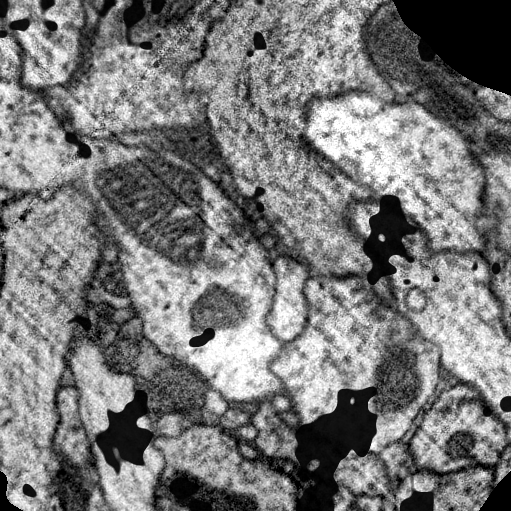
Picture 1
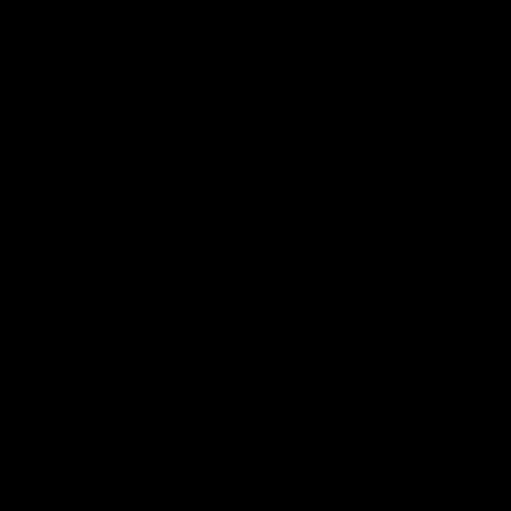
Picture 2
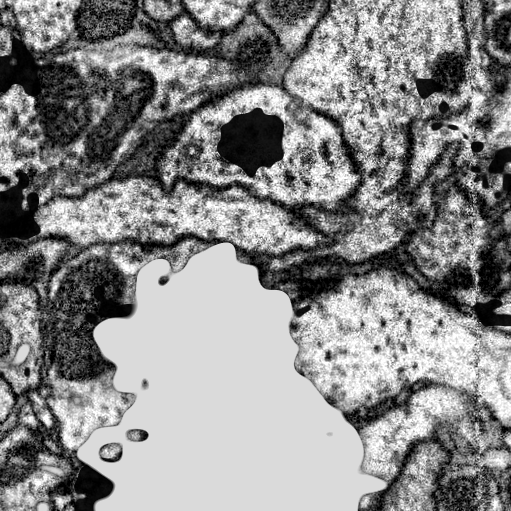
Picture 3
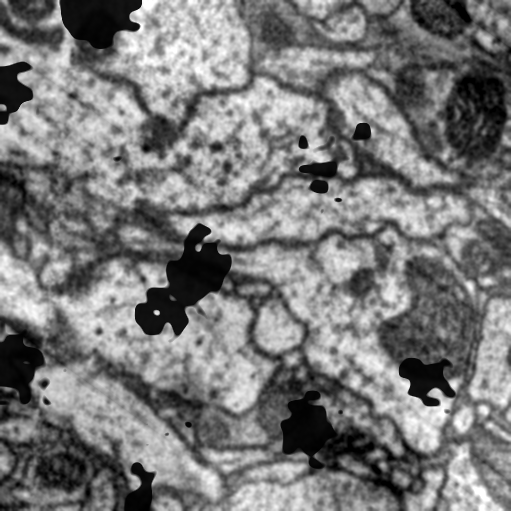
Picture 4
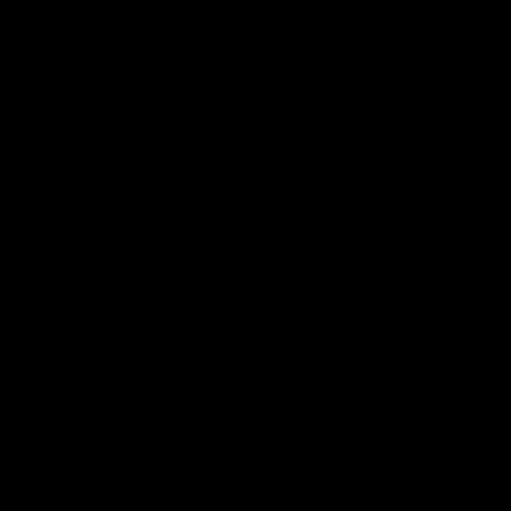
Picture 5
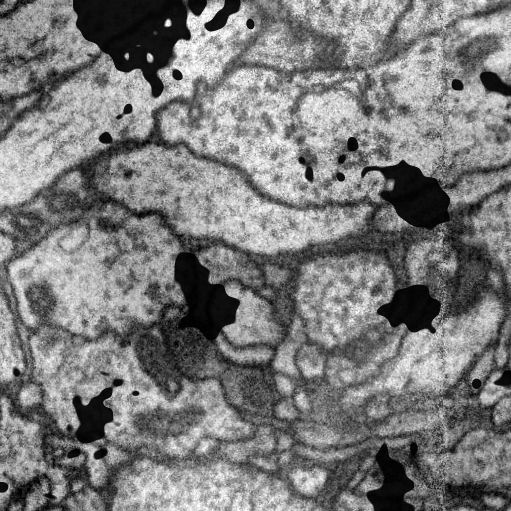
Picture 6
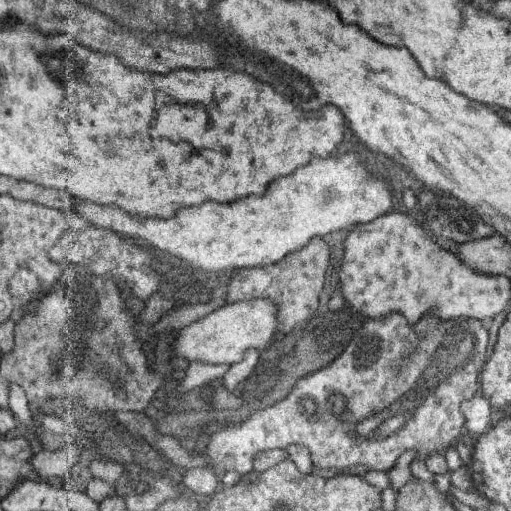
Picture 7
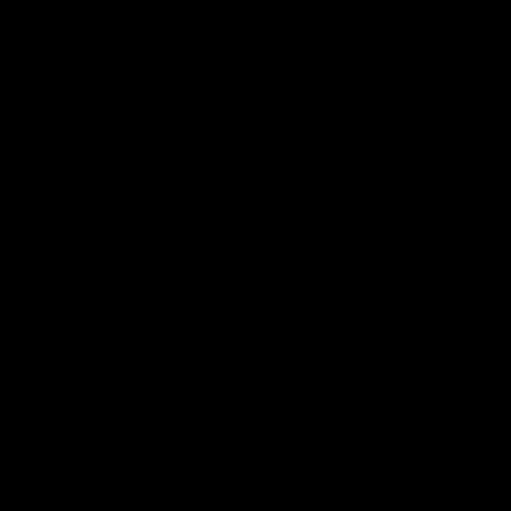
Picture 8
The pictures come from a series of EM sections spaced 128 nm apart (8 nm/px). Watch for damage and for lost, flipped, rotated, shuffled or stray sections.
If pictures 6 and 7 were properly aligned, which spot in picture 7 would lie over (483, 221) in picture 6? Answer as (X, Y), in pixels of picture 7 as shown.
(27, 221)

